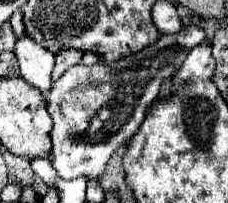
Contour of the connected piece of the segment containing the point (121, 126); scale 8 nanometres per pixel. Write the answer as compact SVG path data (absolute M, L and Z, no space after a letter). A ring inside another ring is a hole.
M183 25L179 33L175 35L167 35L163 33L157 43L145 47L139 53L127 55L111 65L103 65L103 63L95 63L91 67L85 65L75 65L71 69L67 69L59 81L53 83L51 91L47 93L47 111L53 119L53 129L51 129L51 163L55 167L55 171L59 173L61 179L75 179L75 177L85 177L87 181L99 181L105 175L105 167L109 157L121 147L125 145L141 127L143 119L145 119L145 111L147 107L157 99L159 95L159 87L161 81L169 79L181 65L183 65L183 57L197 45L201 45L205 41L205 31L201 27L195 25Z

